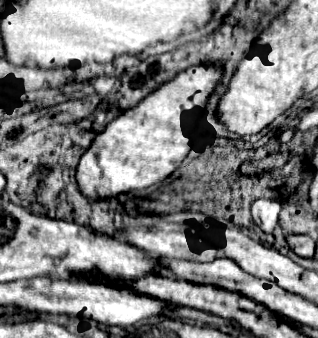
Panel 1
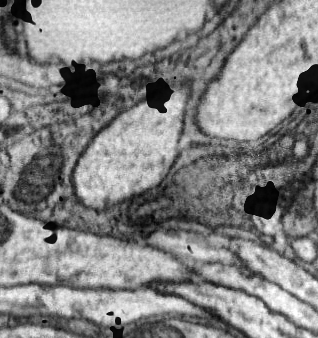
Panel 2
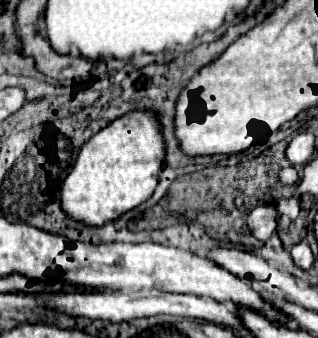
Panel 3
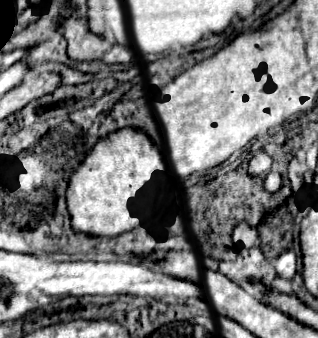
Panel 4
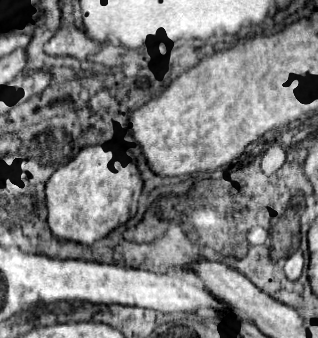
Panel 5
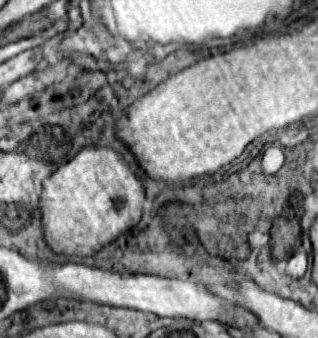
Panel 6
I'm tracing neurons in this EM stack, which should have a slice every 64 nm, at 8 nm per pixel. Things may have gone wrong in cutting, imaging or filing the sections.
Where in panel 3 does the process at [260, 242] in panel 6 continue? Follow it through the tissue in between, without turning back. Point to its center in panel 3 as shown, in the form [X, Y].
[264, 220]

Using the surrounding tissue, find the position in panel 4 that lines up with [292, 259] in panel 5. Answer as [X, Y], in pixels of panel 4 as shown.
[283, 261]

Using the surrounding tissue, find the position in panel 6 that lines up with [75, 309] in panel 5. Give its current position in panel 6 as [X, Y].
[70, 310]

